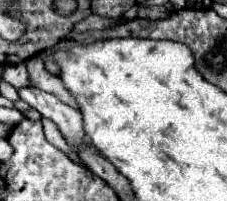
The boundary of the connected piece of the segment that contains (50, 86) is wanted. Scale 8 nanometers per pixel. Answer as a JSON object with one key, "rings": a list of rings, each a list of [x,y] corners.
{"rings":[[[39,55],[27,59],[25,65],[27,65],[29,73],[31,73],[31,85],[35,85],[35,87],[39,87],[39,89],[43,89],[43,91],[47,91],[47,93],[53,93],[59,101],[65,101],[67,105],[79,109],[77,101],[75,101],[73,95],[67,91],[67,87],[63,85],[63,81],[61,81],[59,77],[53,77],[53,75],[45,69],[43,59],[41,59]]]}

